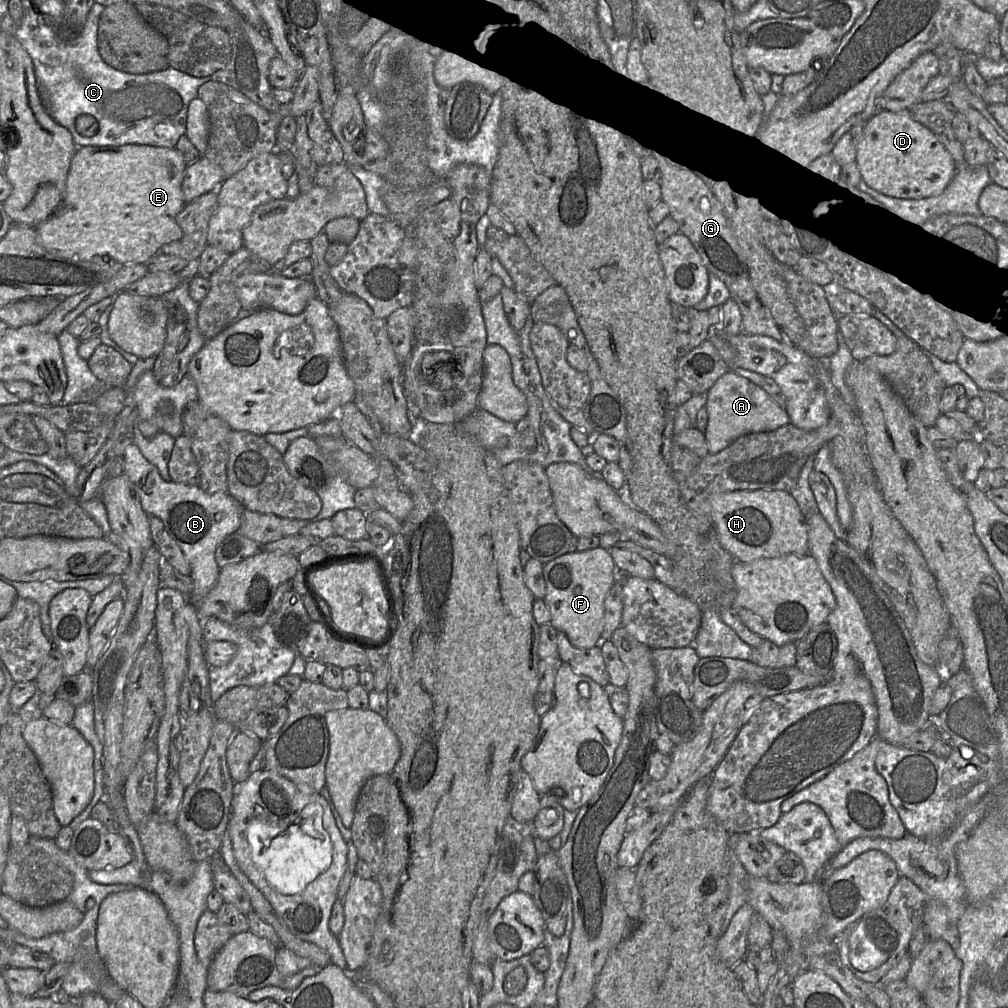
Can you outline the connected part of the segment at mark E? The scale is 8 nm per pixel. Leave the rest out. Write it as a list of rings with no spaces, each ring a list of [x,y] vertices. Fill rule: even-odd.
[[[141,144],[77,147],[59,211],[35,228],[40,244],[51,254],[71,261],[115,260],[123,265],[147,264],[160,253],[163,245],[182,237],[176,216],[186,205],[182,180],[187,165],[175,147]]]

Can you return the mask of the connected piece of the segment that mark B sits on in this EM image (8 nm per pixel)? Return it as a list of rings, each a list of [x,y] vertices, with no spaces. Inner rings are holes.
[[[135,443],[125,449],[123,474],[136,488],[143,510],[162,520],[189,560],[193,591],[188,599],[197,605],[197,601],[203,599],[218,581],[221,568],[215,559],[216,550],[226,537],[239,530],[244,506],[228,492],[208,494],[199,485],[165,481]]]

